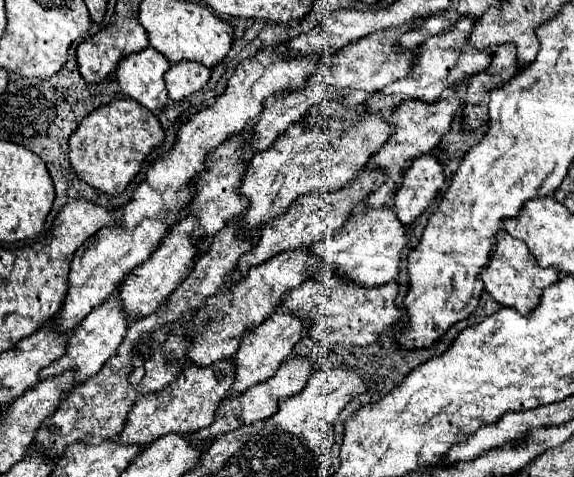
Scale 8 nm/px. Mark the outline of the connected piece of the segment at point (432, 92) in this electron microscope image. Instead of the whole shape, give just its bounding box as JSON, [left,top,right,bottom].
[367,17,491,111]

